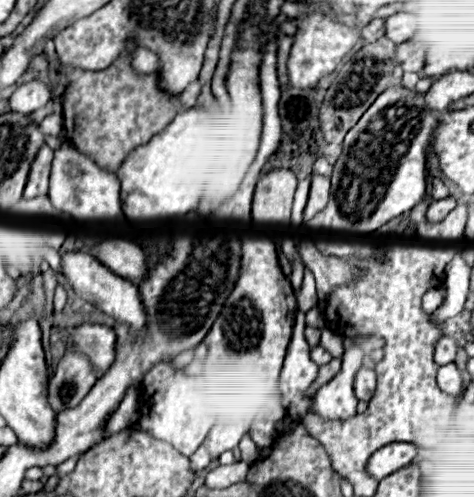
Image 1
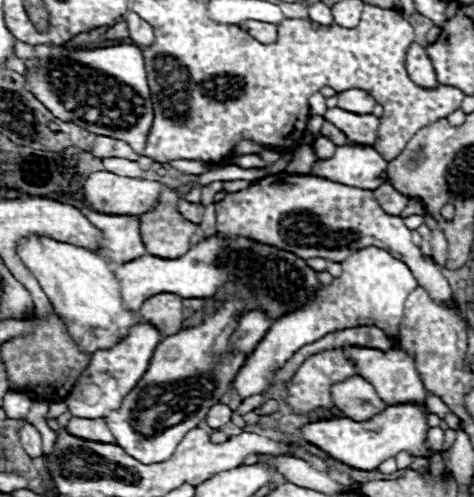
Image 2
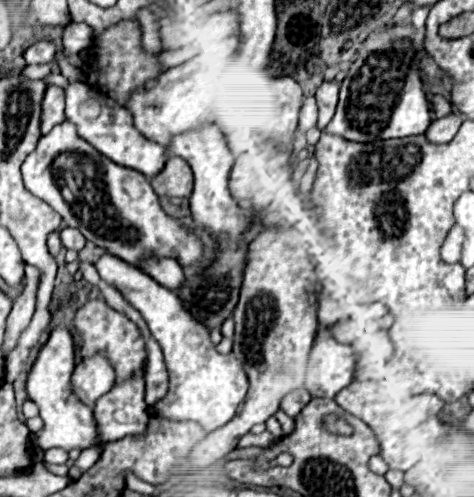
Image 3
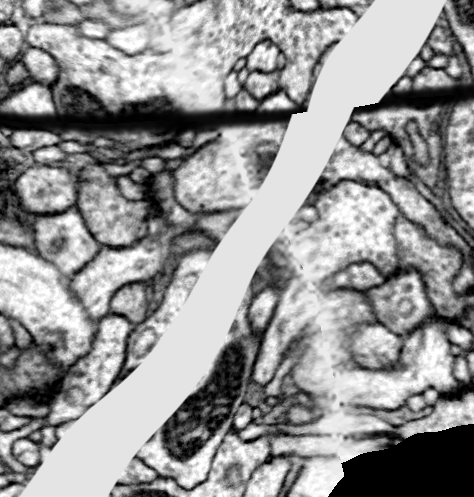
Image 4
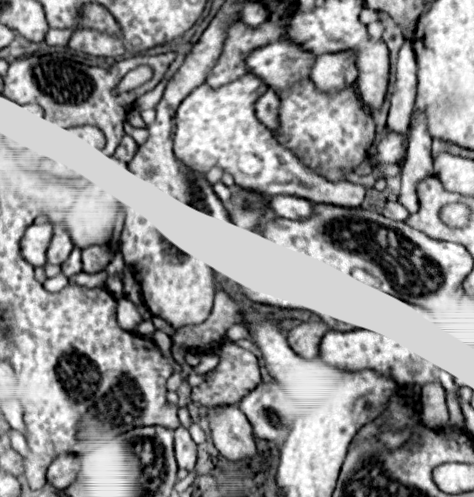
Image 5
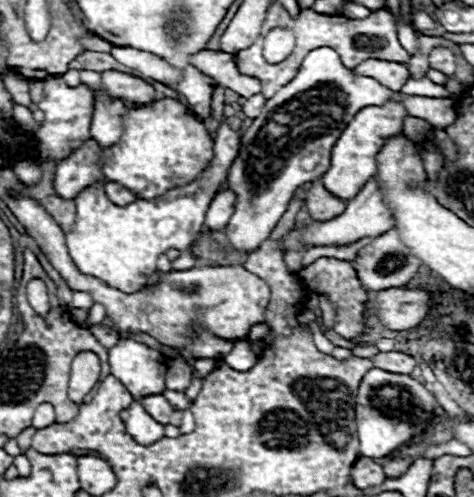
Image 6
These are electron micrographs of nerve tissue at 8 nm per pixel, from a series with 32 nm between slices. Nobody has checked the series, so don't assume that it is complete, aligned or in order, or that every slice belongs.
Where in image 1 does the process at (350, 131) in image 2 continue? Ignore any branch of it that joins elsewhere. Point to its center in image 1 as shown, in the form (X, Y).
(333, 400)

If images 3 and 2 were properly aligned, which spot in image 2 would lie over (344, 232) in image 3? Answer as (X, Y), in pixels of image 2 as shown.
(239, 133)

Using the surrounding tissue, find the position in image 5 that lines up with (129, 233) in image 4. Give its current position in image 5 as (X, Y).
(244, 354)

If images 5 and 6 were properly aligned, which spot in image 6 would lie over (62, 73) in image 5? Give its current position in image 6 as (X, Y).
(15, 372)

